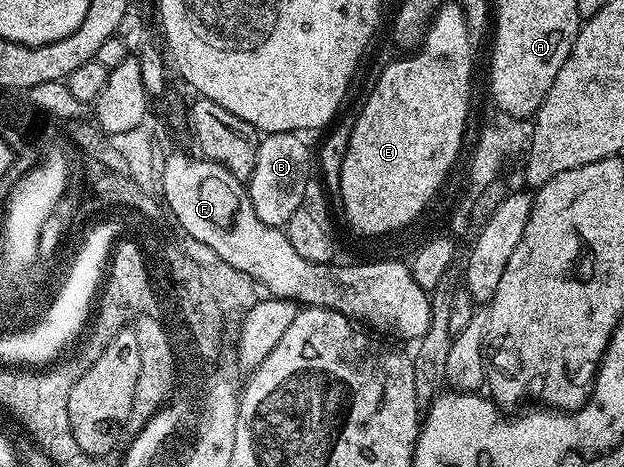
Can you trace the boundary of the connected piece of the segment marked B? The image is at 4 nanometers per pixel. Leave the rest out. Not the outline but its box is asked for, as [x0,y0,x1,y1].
[246,133,314,227]

